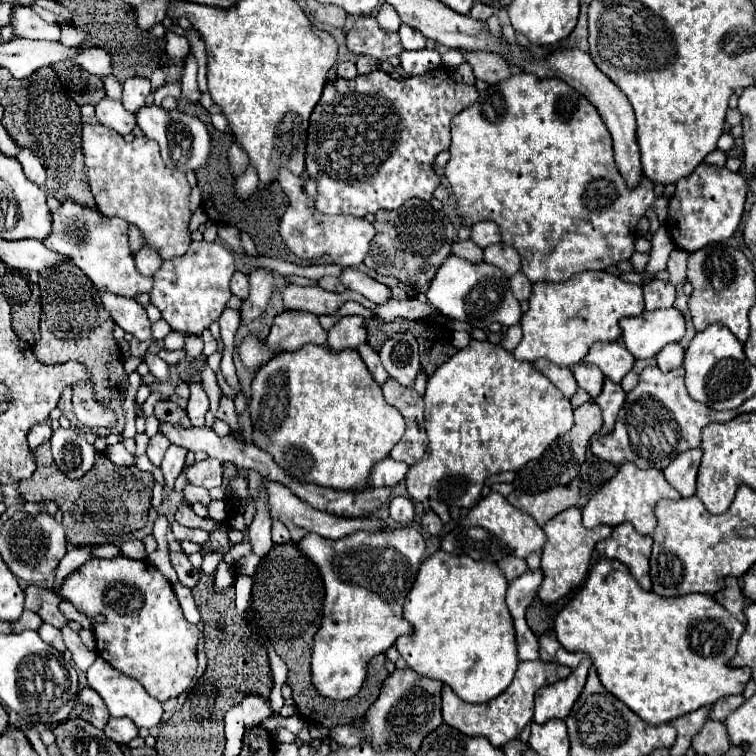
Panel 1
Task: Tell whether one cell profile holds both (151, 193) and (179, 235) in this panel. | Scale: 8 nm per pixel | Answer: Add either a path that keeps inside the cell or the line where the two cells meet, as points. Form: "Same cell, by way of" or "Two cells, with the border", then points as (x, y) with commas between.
Same cell, by way of (171, 221)

